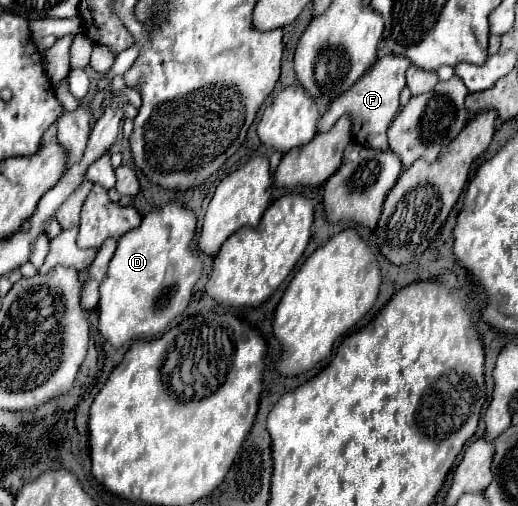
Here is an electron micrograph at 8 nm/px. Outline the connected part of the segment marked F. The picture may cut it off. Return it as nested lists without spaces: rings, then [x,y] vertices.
[[[394,54],[380,56],[350,90],[340,94],[330,104],[328,112],[318,122],[318,132],[330,130],[342,114],[348,114],[352,118],[352,134],[354,134],[354,140],[358,144],[364,144],[364,146],[374,148],[374,150],[386,150],[388,148],[386,130],[400,108],[398,98],[400,98],[400,90],[406,86],[404,72],[408,66],[410,66],[410,62],[404,56],[394,56]]]

